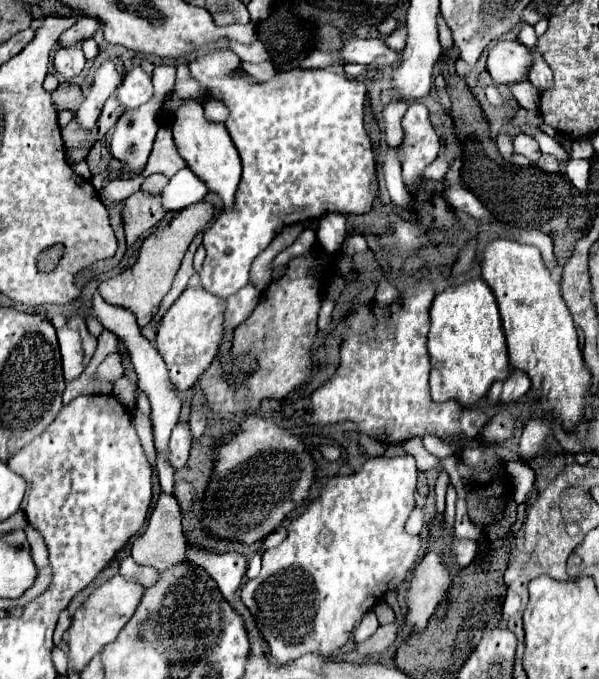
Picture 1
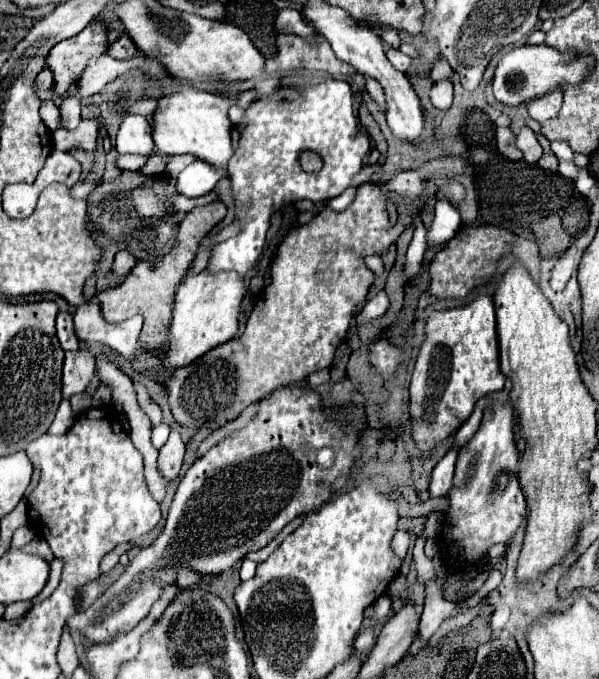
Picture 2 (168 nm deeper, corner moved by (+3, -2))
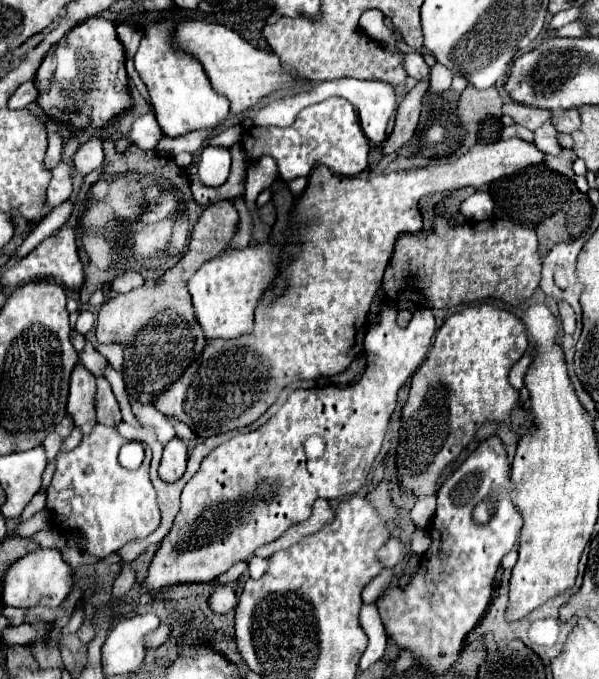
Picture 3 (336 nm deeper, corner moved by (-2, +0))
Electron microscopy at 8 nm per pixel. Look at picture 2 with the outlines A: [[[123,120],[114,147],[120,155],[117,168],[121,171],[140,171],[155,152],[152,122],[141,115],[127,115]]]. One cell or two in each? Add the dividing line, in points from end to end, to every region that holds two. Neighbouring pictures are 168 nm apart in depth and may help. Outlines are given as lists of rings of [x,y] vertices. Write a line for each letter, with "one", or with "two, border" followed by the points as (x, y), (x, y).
A: two, border (151, 154), (130, 153), (120, 155)

